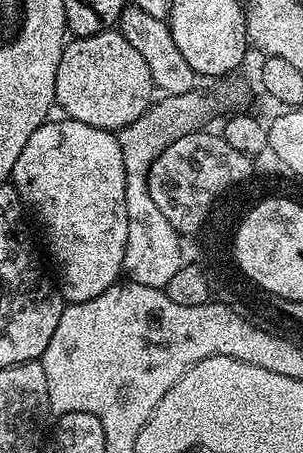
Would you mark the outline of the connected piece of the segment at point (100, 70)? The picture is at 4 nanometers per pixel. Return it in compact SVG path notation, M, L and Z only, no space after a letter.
M107 28L87 38L74 38L63 46L60 64L56 68L54 100L59 107L62 105L62 114L67 119L83 122L92 128L117 132L150 109L155 94L156 87L148 72L148 64L144 64L144 56L140 56L140 52L136 52L136 48L132 48L132 44L128 44L117 29Z

